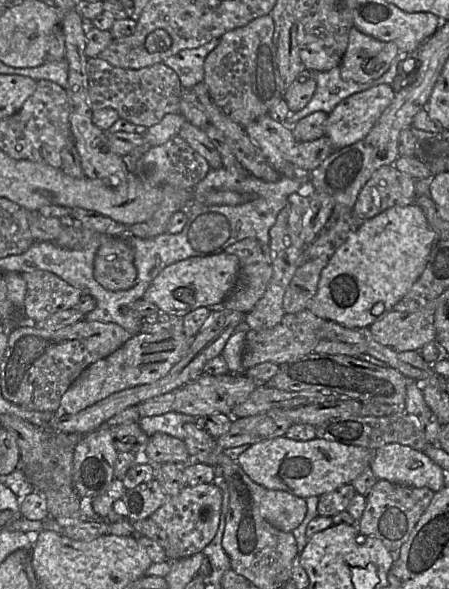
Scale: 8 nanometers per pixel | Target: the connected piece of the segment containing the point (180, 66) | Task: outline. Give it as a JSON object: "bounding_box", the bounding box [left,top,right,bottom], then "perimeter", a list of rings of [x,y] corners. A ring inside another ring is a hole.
{"bounding_box":[163,39,219,89],"perimeter":[[[212,39],[198,48],[183,49],[166,58],[163,63],[176,72],[183,89],[191,89],[196,84],[204,82],[205,59],[218,44],[219,39]]]}

